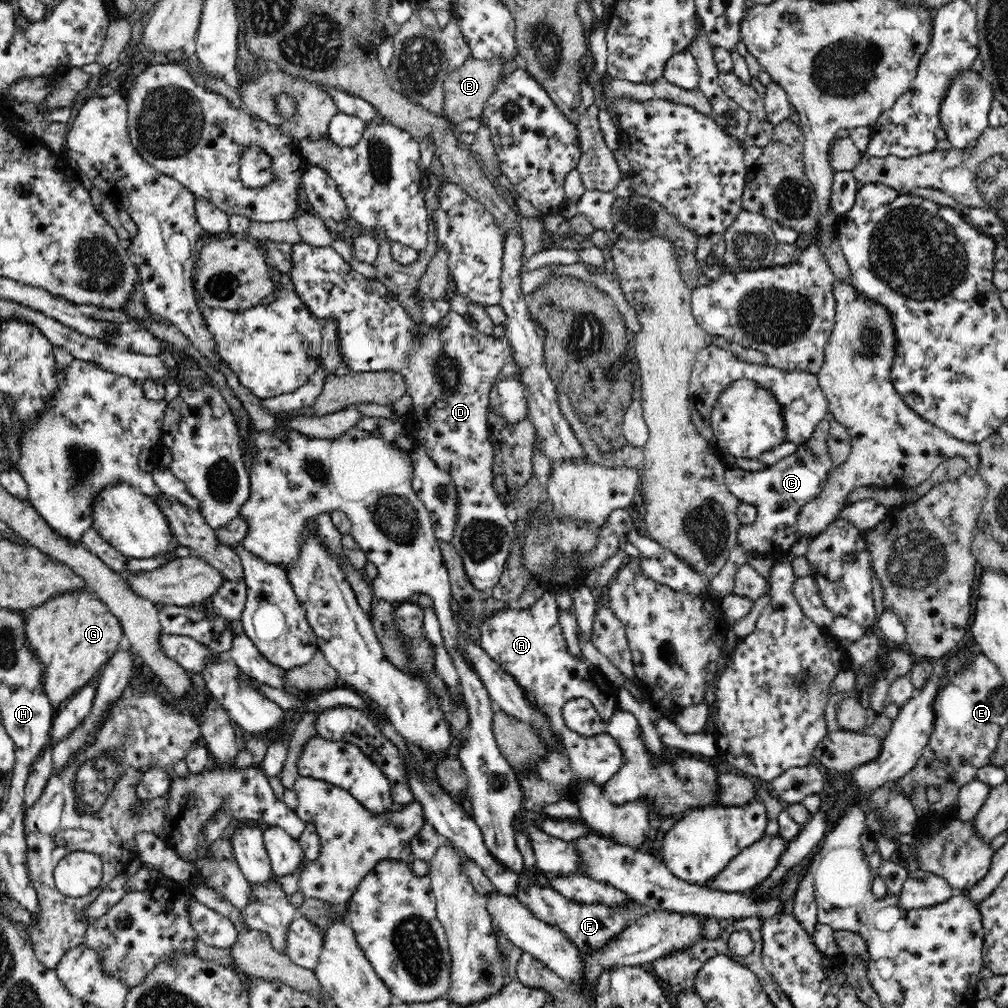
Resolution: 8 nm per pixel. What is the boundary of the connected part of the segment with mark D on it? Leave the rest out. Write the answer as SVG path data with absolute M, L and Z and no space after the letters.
M294 242L291 246L291 269L288 270L286 274L287 283L293 285L295 293L304 301L304 304L308 307L308 310L323 323L324 320L328 318L334 318L336 321L337 331L338 331L338 342L340 345L340 352L345 362L352 373L361 372L380 372L385 370L390 370L402 374L404 381L406 381L406 390L412 396L412 402L414 403L414 409L416 416L412 416L414 420L414 426L416 430L424 430L424 432L412 432L409 437L414 441L414 445L417 448L424 450L433 462L440 466L440 469L444 469L446 472L450 473L450 477L453 478L453 482L456 484L456 489L458 492L459 503L458 503L458 520L456 520L456 526L454 528L453 539L451 540L452 545L454 545L455 550L460 554L463 559L465 573L467 574L468 580L471 585L478 590L484 591L485 589L490 589L498 584L499 578L502 572L504 572L504 566L508 562L508 556L510 556L510 548L516 538L515 523L512 523L508 516L506 515L507 503L502 502L502 499L498 497L496 491L494 491L494 482L492 481L492 466L494 466L494 446L492 445L492 440L490 439L490 432L488 431L488 423L486 423L487 418L487 408L490 405L490 390L495 384L495 378L500 372L500 369L506 364L507 360L511 358L511 346L508 339L503 337L494 337L494 335L485 335L479 333L476 328L469 325L469 322L464 317L455 311L450 310L444 320L436 326L429 326L427 322L422 320L422 322L415 322L413 318L406 312L406 309L401 305L401 298L396 294L393 294L387 289L387 286L380 282L376 278L366 278L364 275L354 271L348 263L346 263L340 254L334 251L333 247L316 247L310 246L310 244L302 242Z

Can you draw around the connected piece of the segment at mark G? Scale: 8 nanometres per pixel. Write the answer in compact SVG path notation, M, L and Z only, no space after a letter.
M90 589L56 595L42 606L33 608L25 620L25 635L27 647L43 664L43 689L55 712L92 678L99 677L109 658L118 651L120 641L125 640L121 622Z

